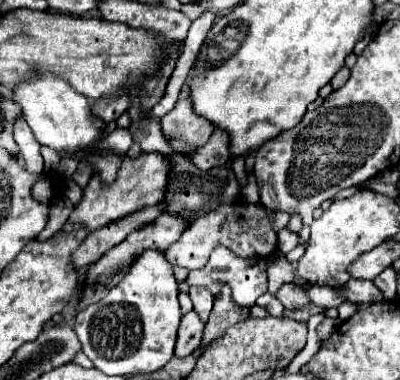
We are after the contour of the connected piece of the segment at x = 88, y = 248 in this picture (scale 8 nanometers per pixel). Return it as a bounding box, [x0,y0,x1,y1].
[72,202,166,270]

